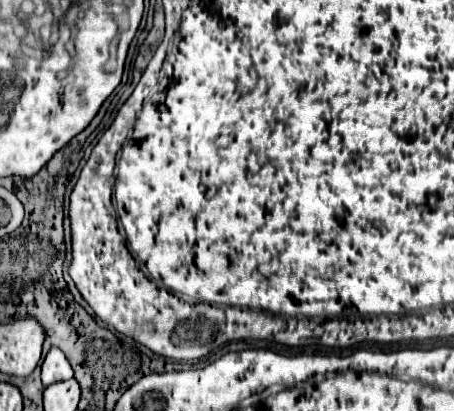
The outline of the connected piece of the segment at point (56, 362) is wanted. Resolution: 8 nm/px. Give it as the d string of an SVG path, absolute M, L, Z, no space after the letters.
M53 347L43 365L41 365L41 379L43 379L43 385L53 385L53 383L59 383L59 381L67 381L73 377L73 369L65 357L65 353L59 349L59 347Z

